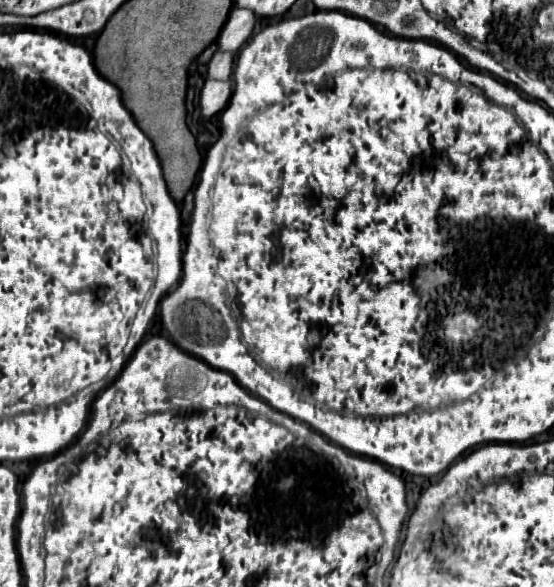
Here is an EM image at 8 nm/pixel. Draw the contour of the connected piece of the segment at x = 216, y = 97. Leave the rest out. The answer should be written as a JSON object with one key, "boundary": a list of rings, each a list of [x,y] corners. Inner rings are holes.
{"boundary":[[[207,80],[201,90],[201,118],[211,118],[221,112],[231,98],[229,80]]]}

